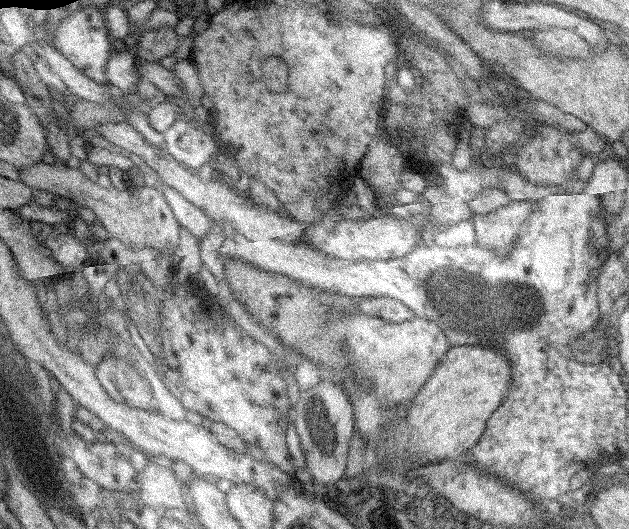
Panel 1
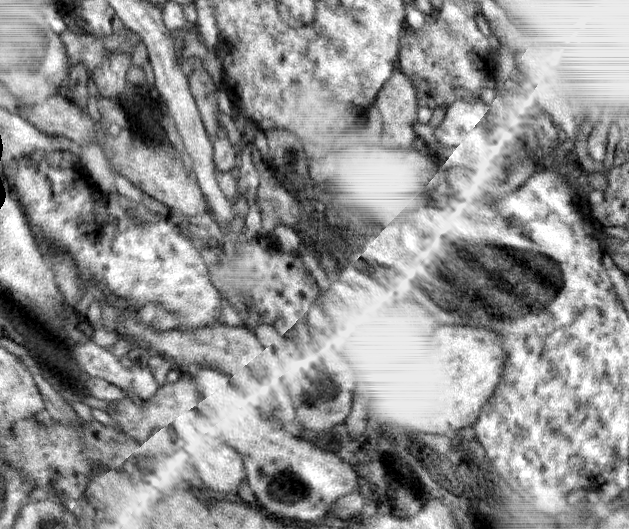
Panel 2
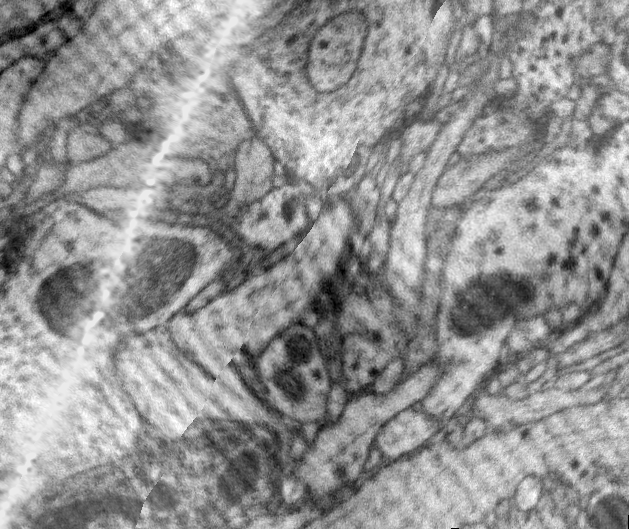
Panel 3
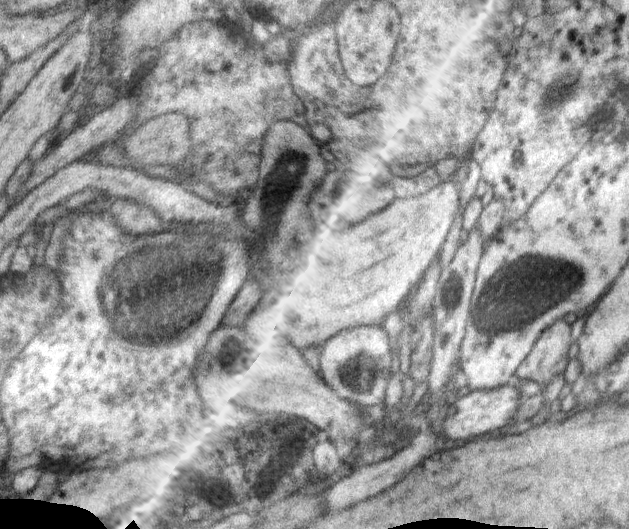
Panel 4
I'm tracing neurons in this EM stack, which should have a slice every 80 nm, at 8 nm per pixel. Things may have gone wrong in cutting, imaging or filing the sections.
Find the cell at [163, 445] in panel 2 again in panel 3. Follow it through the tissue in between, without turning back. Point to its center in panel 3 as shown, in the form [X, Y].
[542, 405]

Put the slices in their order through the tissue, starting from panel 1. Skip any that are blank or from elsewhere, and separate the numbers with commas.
1, 2, 3, 4

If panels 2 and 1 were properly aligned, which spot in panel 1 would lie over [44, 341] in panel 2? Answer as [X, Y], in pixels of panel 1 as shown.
[0, 404]

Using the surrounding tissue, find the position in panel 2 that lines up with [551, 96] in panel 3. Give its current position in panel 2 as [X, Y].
[106, 94]

